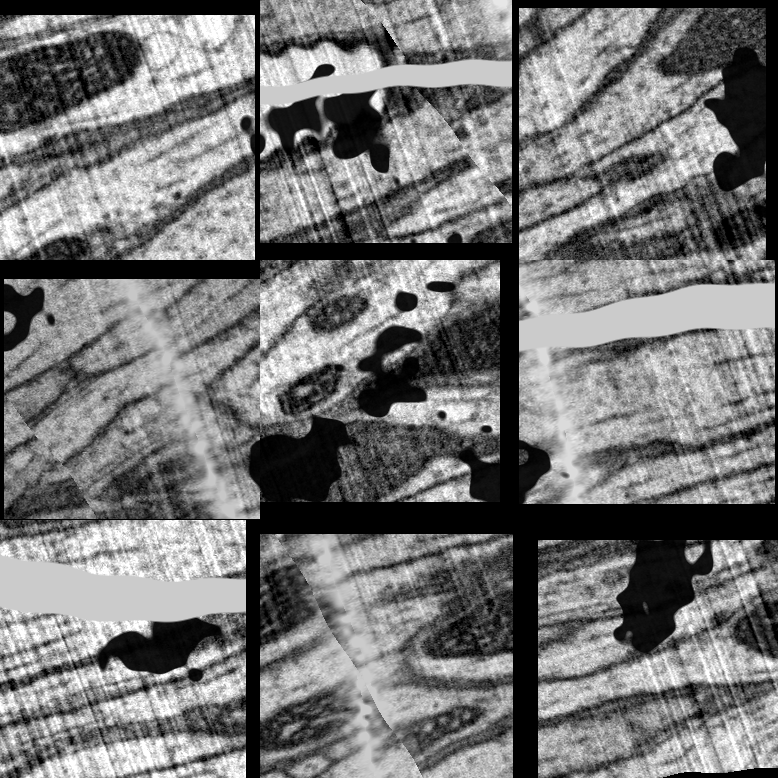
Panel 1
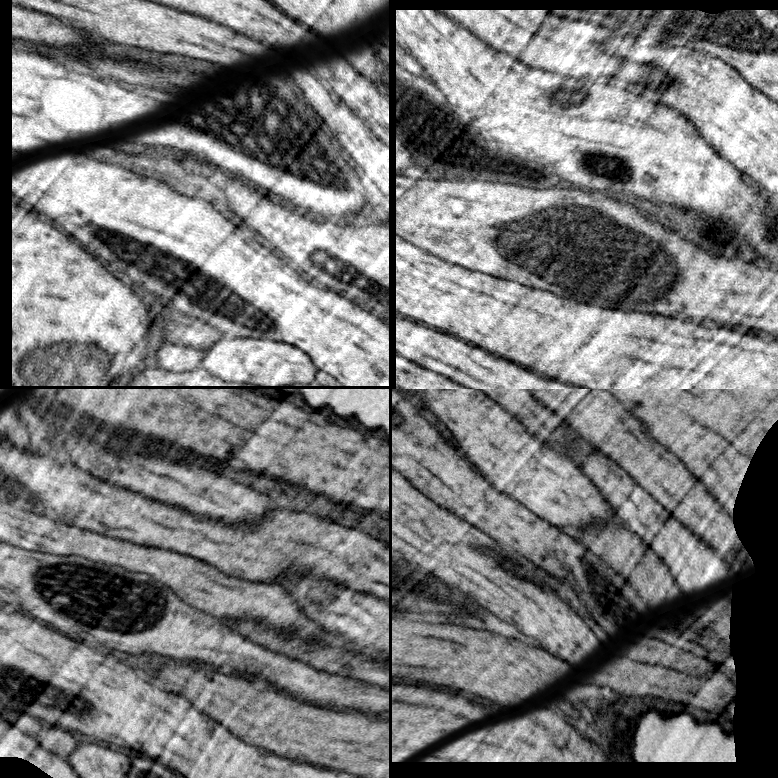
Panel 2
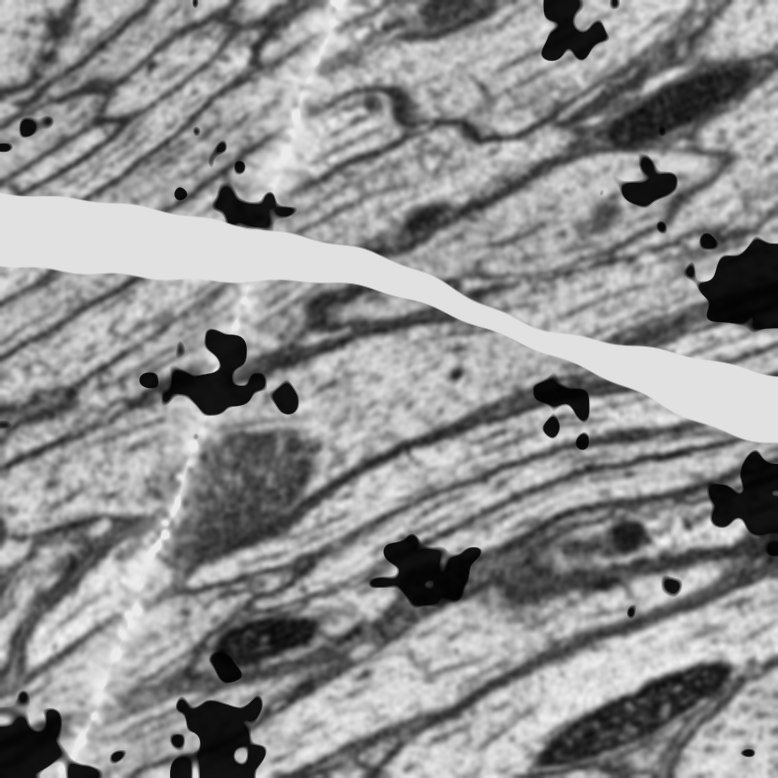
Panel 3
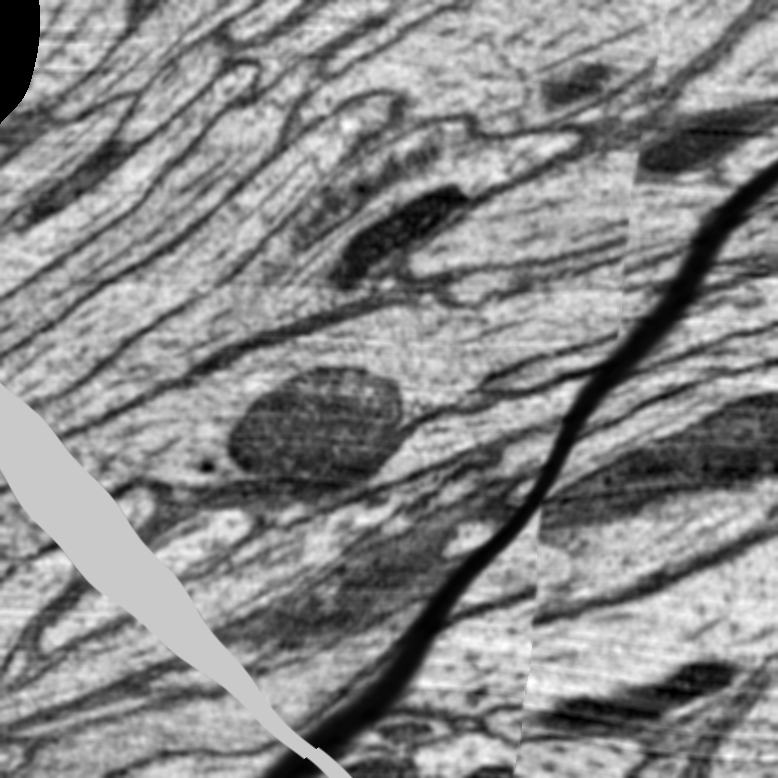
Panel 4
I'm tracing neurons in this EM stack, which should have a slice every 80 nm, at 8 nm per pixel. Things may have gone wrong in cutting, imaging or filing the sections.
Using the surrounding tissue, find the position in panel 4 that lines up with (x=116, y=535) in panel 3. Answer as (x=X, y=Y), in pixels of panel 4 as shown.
(x=177, y=506)

